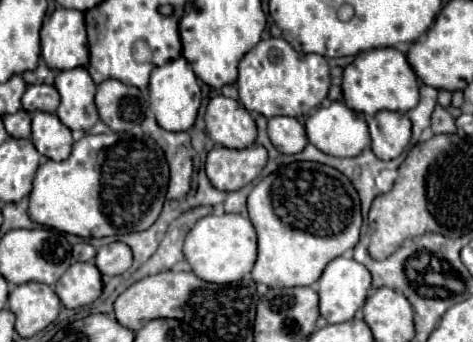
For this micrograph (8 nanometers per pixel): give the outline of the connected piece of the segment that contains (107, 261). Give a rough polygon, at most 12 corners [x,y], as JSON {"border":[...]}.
{"border":[[121,241],[103,245],[95,265],[103,275],[121,275],[133,253]]}

